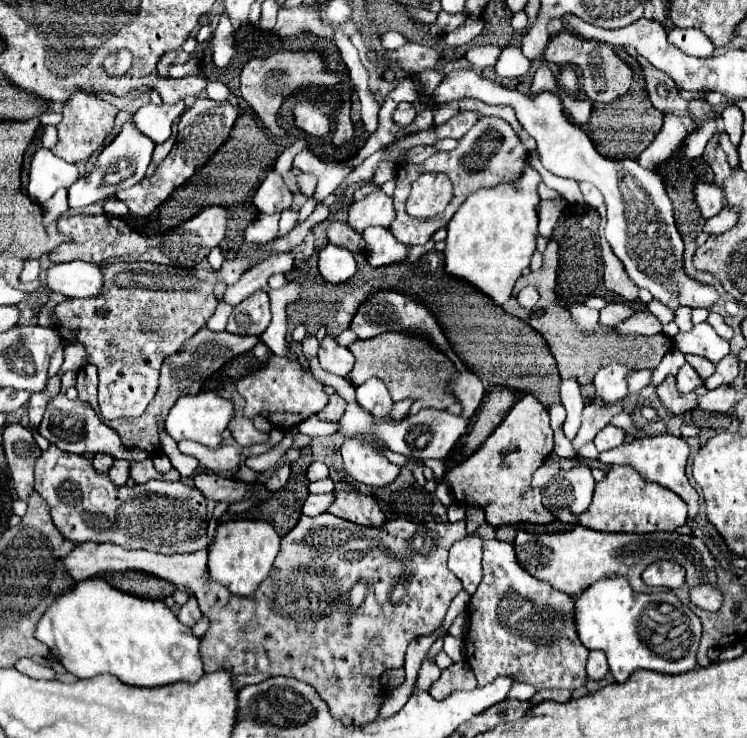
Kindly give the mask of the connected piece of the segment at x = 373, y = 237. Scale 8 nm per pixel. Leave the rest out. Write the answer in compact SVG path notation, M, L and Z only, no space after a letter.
M371 226L363 232L363 238L367 242L367 262L375 268L409 260L409 246L395 240L385 228Z

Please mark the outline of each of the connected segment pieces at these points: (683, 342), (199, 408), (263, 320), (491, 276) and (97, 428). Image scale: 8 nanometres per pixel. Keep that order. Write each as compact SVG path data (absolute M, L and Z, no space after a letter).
M707 322L695 324L689 332L677 334L675 344L683 354L697 354L711 360L713 364L729 354L729 342L717 336L717 332Z
M199 392L195 396L181 396L175 402L175 406L169 410L169 416L165 420L165 430L175 442L195 440L209 448L217 448L221 446L221 434L229 424L229 416L233 414L235 414L233 404L229 400L223 400L215 392Z
M253 292L241 304L237 304L229 316L227 332L239 336L261 336L271 322L267 292Z
M525 166L519 184L521 188L517 190L513 184L515 182L503 182L501 186L489 188L489 190L477 190L471 194L463 206L457 210L457 214L451 218L447 224L447 238L445 238L445 250L443 254L443 270L447 276L455 276L457 280L467 282L469 286L477 288L481 294L489 296L497 306L505 304L513 296L513 286L515 280L521 276L521 270L529 266L529 258L535 252L535 234L537 234L537 184L541 182L541 176L537 170L531 166Z
M57 394L55 398L51 398L51 402L45 408L45 416L43 416L43 420L41 420L37 430L39 430L39 434L43 438L47 438L49 442L57 444L61 450L71 452L71 454L105 452L105 454L113 454L117 458L131 458L129 450L117 438L117 432L111 430L109 426L105 426L101 422L101 418L93 412L93 408L87 402L67 400L65 394Z

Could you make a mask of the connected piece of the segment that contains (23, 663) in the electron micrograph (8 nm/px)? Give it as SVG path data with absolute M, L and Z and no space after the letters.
M19 658L19 660L15 662L15 668L17 668L21 674L29 676L29 678L55 680L55 670L51 670L51 668L43 666L43 664L39 664L39 662L31 660L31 658Z

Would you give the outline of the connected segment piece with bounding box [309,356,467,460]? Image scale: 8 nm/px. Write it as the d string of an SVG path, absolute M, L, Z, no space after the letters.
M313 356L309 360L309 368L313 370L313 374L325 382L327 386L333 386L337 390L337 394L347 402L347 408L345 408L345 414L341 418L341 432L345 436L357 436L357 438L367 438L371 442L379 442L383 446L387 446L389 450L393 452L399 452L399 454L405 454L405 456L413 456L413 458L419 458L419 460L437 459L444 460L448 457L451 450L455 448L457 440L467 432L467 420L463 420L461 416L455 416L455 414L449 414L445 410L421 410L419 414L415 416L409 416L407 420L403 422L385 422L385 424L377 424L371 414L367 414L365 410L361 410L357 406L357 400L355 400L355 386L351 382L347 382L345 378L339 378L339 376L333 376L329 372L323 372L319 368L319 360Z

